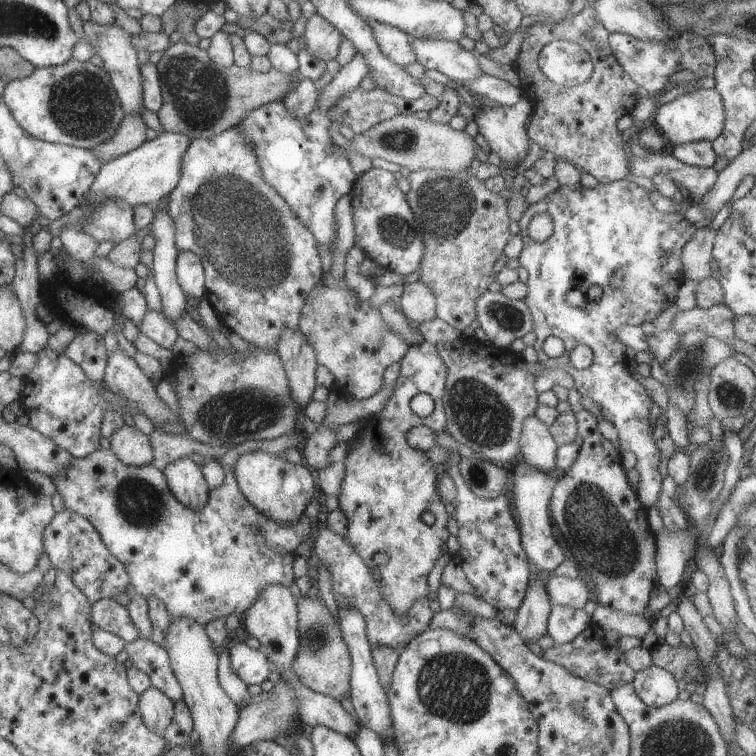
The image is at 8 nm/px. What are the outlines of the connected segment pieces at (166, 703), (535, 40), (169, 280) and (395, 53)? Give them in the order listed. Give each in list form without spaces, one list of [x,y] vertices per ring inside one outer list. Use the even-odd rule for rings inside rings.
[[[152,686],[141,694],[140,707],[147,726],[164,737],[167,728],[173,724],[176,714],[175,701],[171,700],[167,693]]]
[[[583,4],[581,10],[569,20],[561,22],[535,22],[525,27],[525,36],[520,44],[520,49],[513,66],[521,76],[520,88],[524,91],[526,99],[531,103],[532,111],[527,120],[527,136],[545,151],[545,154],[571,162],[582,173],[591,174],[598,183],[608,183],[617,179],[625,179],[629,173],[627,168],[629,152],[626,142],[619,136],[617,120],[624,114],[629,114],[637,102],[638,84],[635,84],[629,75],[619,66],[611,52],[608,43],[608,30],[599,22],[595,10],[589,4]],[[554,40],[564,40],[578,44],[591,59],[593,71],[591,77],[572,87],[562,87],[551,82],[538,67],[538,54],[542,46]]]
[[[166,208],[155,210],[151,234],[156,239],[154,253],[154,279],[157,284],[162,311],[171,322],[185,316],[187,296],[179,282],[177,274],[178,258],[180,255],[177,246],[177,228]]]
[[[368,20],[368,22],[375,30],[375,36],[382,51],[391,57],[391,60],[397,62],[401,68],[417,62],[415,52],[411,48],[414,39],[412,36],[390,24],[383,24],[377,20]]]

